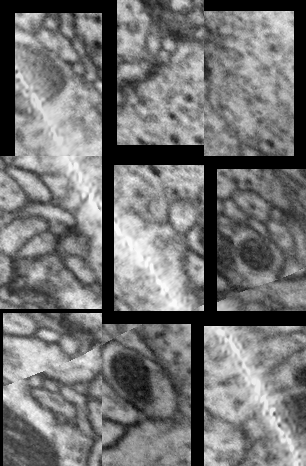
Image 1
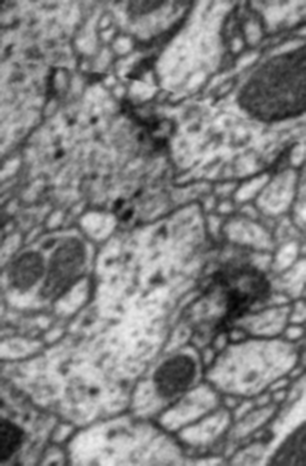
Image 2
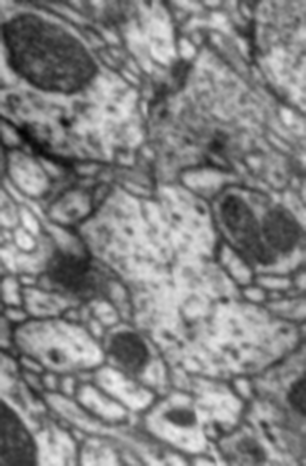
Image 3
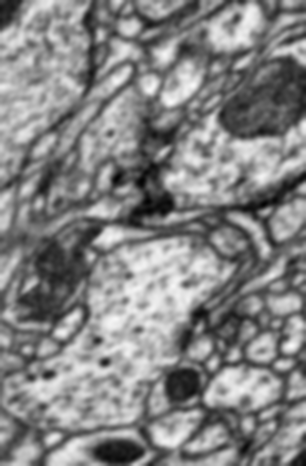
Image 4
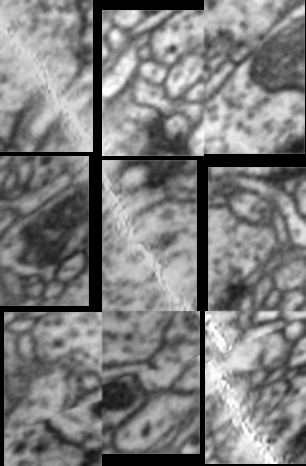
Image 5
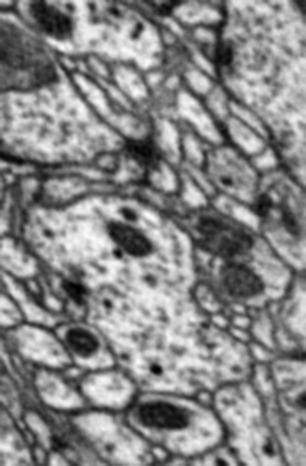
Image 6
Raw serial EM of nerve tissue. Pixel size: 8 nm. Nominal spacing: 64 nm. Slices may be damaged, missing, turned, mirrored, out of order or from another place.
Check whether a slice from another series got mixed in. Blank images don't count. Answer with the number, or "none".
none

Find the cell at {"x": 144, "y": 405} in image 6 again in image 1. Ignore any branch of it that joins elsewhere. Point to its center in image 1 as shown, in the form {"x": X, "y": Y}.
{"x": 208, "y": 445}

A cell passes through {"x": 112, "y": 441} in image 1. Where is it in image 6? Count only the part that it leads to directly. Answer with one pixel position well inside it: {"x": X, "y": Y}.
{"x": 52, "y": 387}

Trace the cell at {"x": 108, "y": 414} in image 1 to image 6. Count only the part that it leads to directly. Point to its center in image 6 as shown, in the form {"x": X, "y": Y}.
{"x": 107, "y": 391}

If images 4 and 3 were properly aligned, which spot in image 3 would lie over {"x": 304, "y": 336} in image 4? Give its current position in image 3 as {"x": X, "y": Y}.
{"x": 0, "y": 290}

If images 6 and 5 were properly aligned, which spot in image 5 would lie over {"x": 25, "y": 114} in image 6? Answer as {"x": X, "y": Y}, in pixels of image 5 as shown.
{"x": 276, "y": 112}

